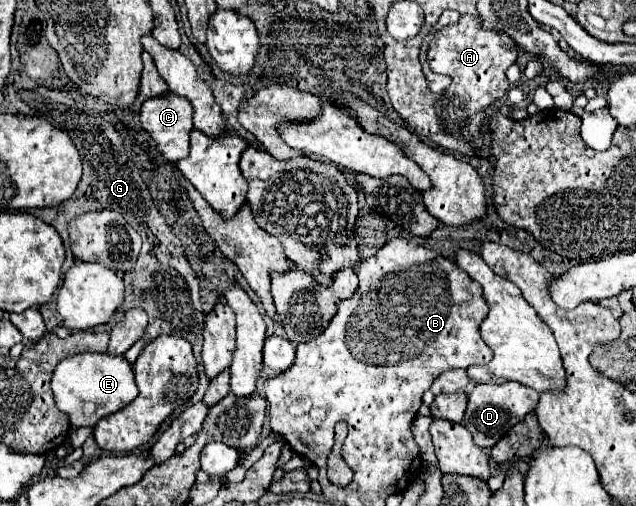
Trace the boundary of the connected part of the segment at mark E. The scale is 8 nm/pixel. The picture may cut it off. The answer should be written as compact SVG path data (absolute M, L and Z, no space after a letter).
M80 353L58 363L52 375L52 393L56 407L70 419L74 427L94 427L102 417L108 417L138 397L132 365L124 355Z

